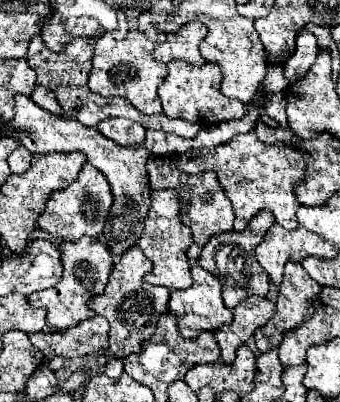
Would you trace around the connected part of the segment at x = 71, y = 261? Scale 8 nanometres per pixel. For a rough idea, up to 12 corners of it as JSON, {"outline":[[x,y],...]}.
{"outline":[[100,240],[62,244],[60,284],[28,300],[50,326],[68,330],[94,316],[114,258]]}

